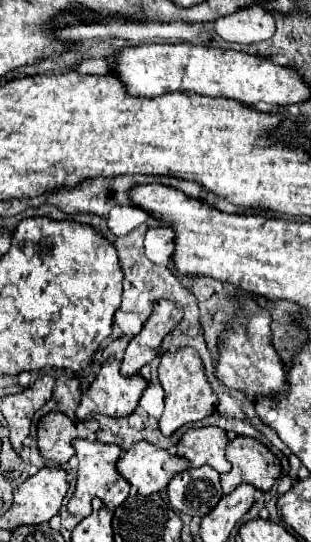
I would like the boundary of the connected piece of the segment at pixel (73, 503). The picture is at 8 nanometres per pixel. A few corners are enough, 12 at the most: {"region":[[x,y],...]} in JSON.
{"region":[[97,440],[73,442],[77,486],[67,508],[91,514],[97,496],[117,508],[129,482],[115,470],[119,446]]}

